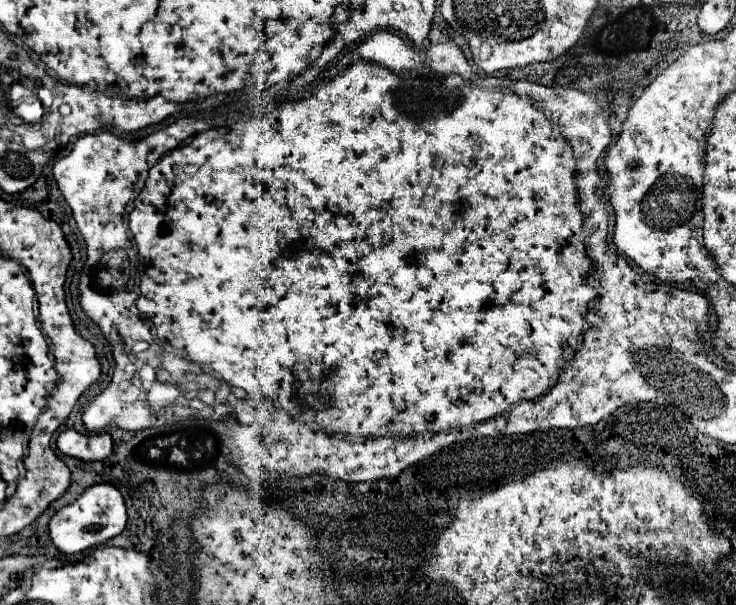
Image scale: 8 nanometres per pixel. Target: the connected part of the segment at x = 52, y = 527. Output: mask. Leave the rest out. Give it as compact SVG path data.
M94 484L82 492L78 500L62 506L50 520L48 530L54 546L64 554L82 552L106 544L126 528L126 506L122 494L110 484Z

